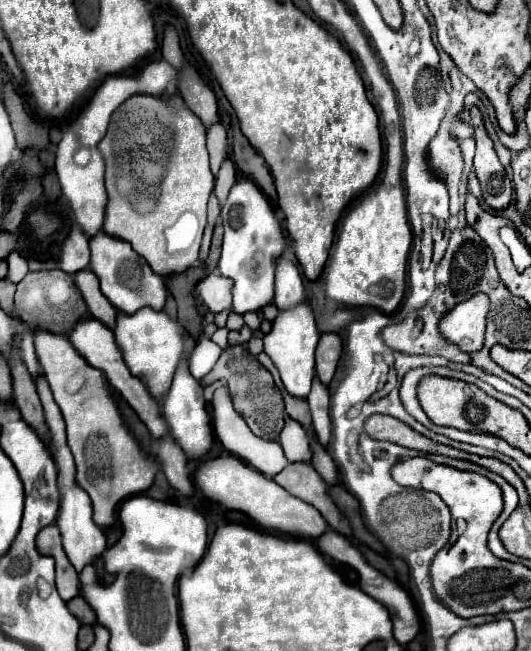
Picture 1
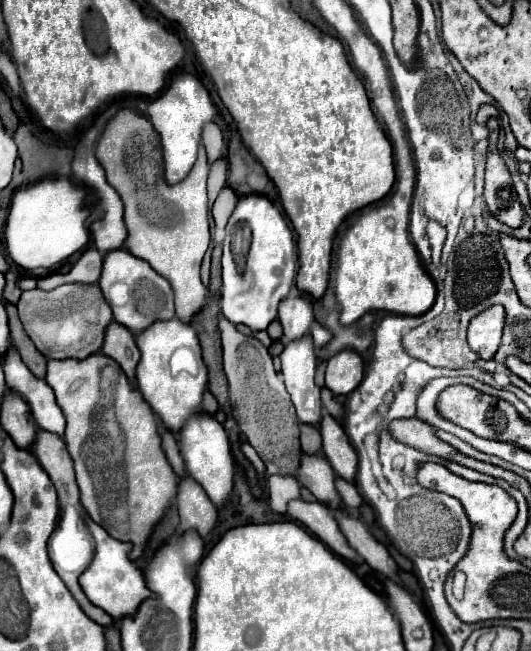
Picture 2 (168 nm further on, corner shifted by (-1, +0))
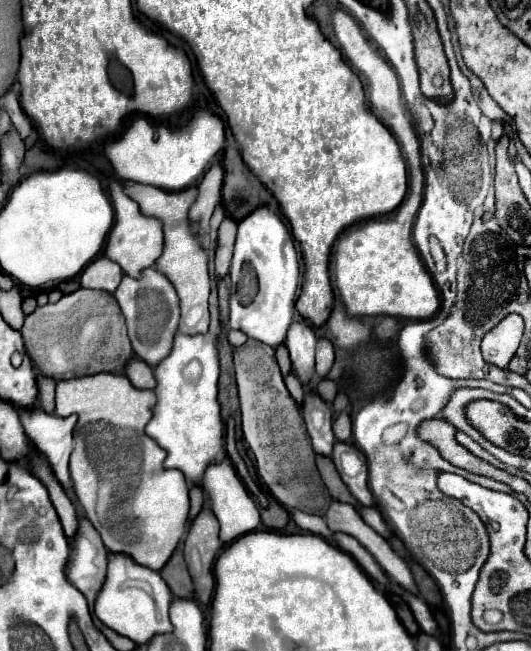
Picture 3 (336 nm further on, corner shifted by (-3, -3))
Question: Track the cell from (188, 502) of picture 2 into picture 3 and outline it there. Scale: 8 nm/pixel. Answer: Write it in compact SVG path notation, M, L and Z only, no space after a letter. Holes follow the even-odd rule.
M202 507L202 511L192 519L184 539L184 559L194 583L194 591L202 605L210 603L214 591L212 565L222 547L218 531L220 527L216 515L208 507Z

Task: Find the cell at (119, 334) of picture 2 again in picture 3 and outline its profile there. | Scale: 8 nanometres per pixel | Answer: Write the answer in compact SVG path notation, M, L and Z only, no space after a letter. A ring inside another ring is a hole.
M138 357L128 359L128 365L124 367L124 375L132 381L134 387L138 389L154 389L154 377L152 377L152 367L144 363Z

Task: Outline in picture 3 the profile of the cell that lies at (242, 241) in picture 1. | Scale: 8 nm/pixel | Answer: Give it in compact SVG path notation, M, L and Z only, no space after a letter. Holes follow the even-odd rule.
M264 205L258 207L238 223L238 235L236 235L234 257L230 267L232 293L230 293L228 327L238 329L246 333L250 339L258 339L270 347L284 343L284 333L292 323L292 315L294 315L298 277L300 277L300 265L298 265L298 253L292 235L288 233L286 225L274 211L270 211ZM242 263L250 263L258 277L258 293L248 305L242 305L236 297L236 285L242 275Z

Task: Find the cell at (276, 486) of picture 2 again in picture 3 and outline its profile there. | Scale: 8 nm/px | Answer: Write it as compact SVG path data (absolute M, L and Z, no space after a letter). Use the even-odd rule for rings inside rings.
M290 509L290 517L294 519L294 523L304 529L304 531L310 531L314 535L320 535L324 539L328 539L332 535L332 531L328 529L324 517L318 517L318 515L310 515L310 513L304 513L300 509Z

